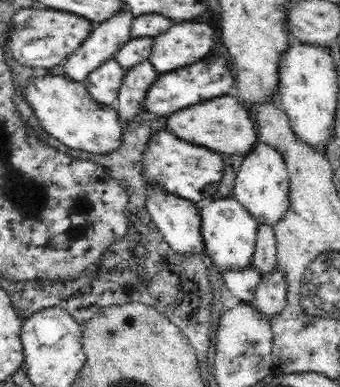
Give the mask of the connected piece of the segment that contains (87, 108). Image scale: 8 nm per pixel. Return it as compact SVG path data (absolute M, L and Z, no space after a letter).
M61 70L31 79L24 100L32 106L40 125L68 147L106 155L116 151L122 143L122 128L116 108L96 101L87 90L85 82L74 81Z

